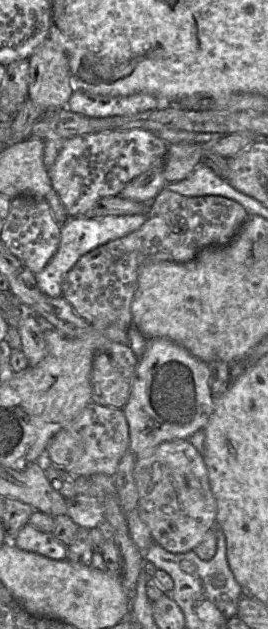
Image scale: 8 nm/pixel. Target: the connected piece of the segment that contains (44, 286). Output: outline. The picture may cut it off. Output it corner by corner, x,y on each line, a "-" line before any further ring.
146,214
107,215
95,218
69,218
68,221
61,226
60,243
57,251
44,269
35,274
39,289
50,297
60,297
62,295
62,284
67,273
83,255
103,244
136,231
145,221

